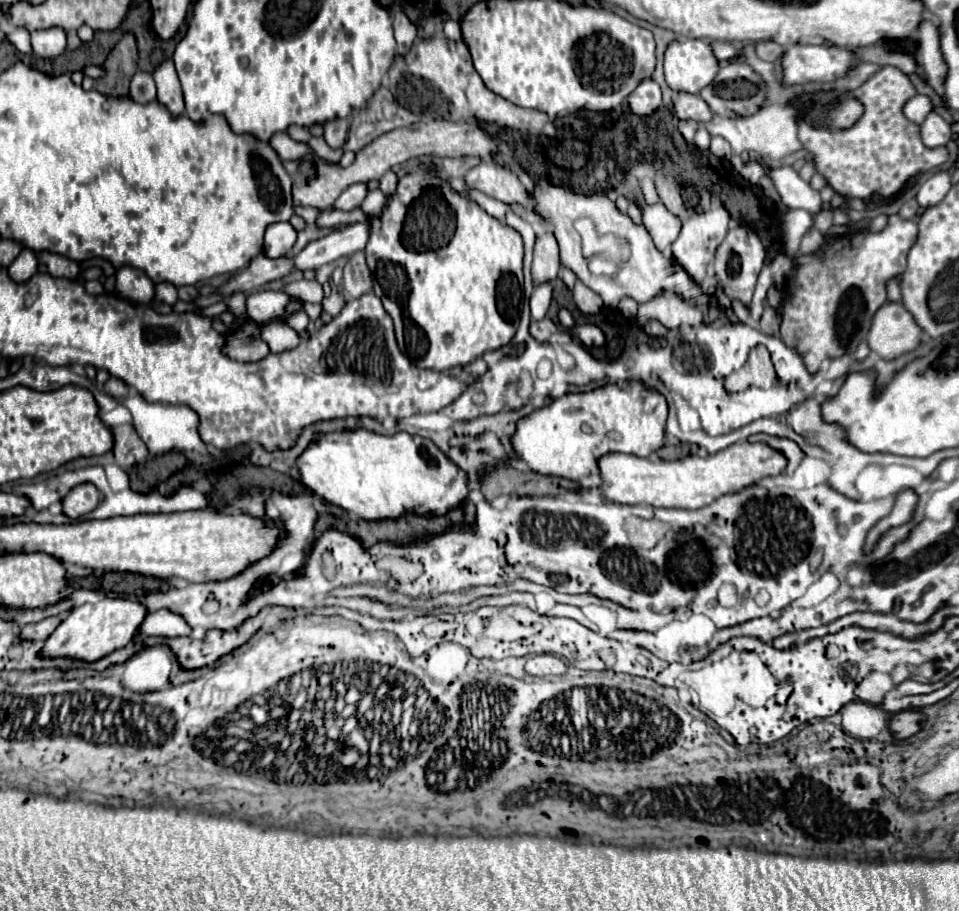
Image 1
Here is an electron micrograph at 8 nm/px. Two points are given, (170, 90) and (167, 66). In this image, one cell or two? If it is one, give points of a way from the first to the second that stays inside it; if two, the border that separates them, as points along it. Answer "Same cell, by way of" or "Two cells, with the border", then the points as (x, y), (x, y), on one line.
Same cell, by way of (167, 78)

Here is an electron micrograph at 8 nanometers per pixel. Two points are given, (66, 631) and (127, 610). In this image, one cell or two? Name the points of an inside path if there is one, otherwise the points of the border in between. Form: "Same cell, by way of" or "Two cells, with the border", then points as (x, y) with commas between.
Same cell, by way of (84, 626), (101, 605)

